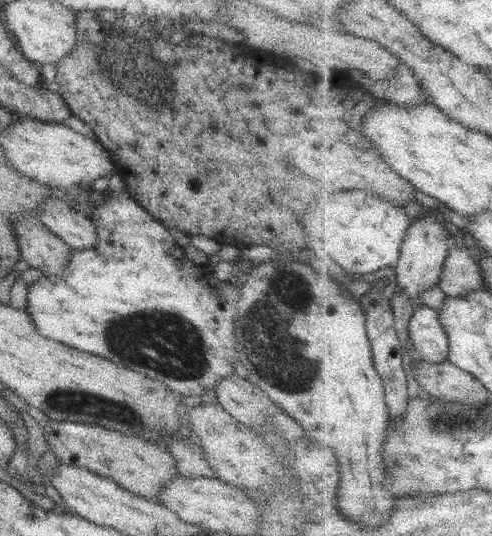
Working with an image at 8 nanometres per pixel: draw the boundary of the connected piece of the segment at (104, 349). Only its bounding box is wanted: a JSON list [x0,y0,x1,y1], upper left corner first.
[22,192,240,396]

